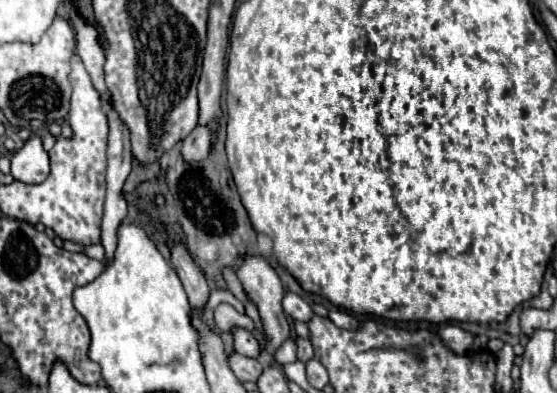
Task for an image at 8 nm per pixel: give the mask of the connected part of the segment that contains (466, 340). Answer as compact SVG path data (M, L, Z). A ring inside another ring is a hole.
M447 323L447 325L443 325L437 333L439 333L439 337L443 339L443 343L445 343L451 351L455 351L455 353L459 353L459 355L467 353L467 351L473 347L473 335L471 335L469 331L465 331L465 329L461 329L459 325Z

